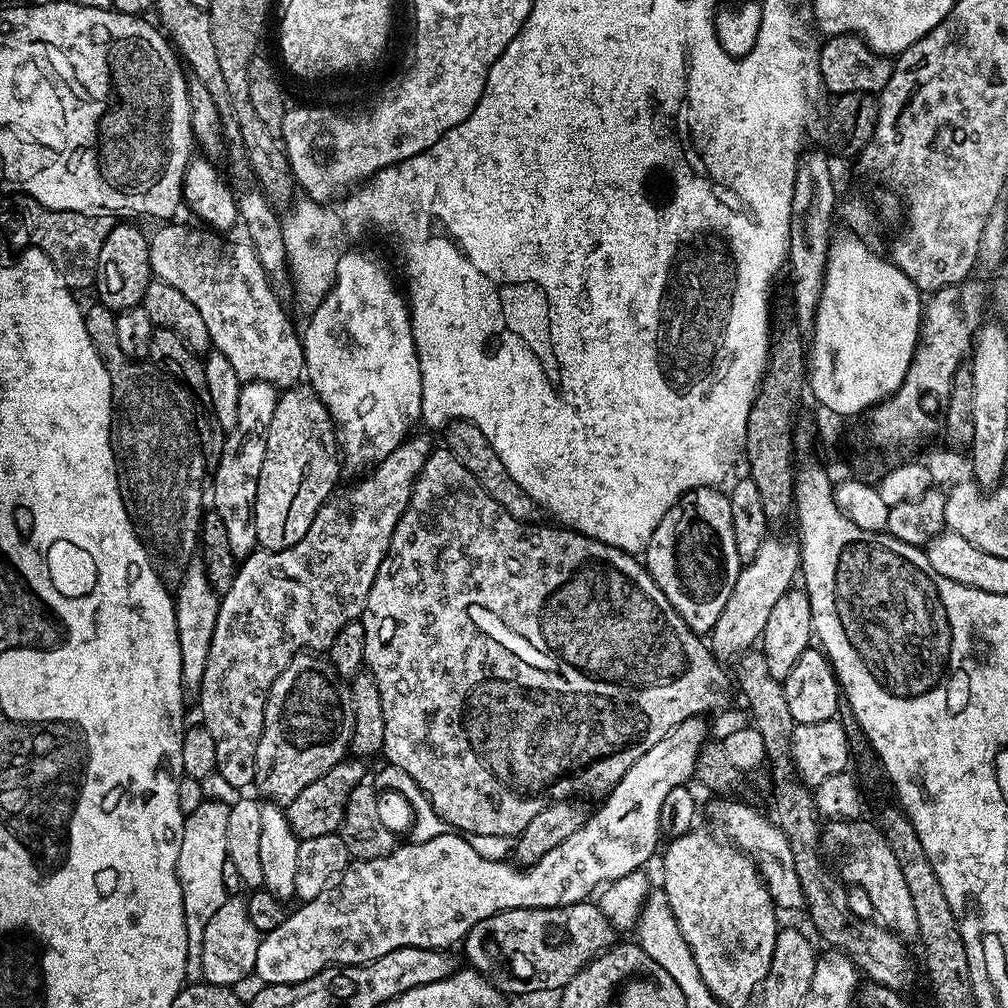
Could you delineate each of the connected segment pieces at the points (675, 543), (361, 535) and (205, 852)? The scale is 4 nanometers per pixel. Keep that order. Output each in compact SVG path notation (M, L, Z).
M716 486L695 488L674 502L666 510L666 518L658 522L658 530L654 530L642 560L658 590L666 594L686 626L697 634L711 633L742 567L738 546L734 546L728 492Z
M409 435L402 441L365 475L369 475L365 480L358 481L345 492L337 491L329 498L318 514L314 514L310 530L306 530L294 546L277 552L257 550L243 557L232 584L221 595L218 622L214 622L214 638L210 642L206 674L202 674L198 699L200 716L204 719L202 726L210 730L210 738L214 738L215 775L221 776L230 787L251 789L256 783L256 751L262 738L264 711L274 678L278 678L288 663L305 650L323 653L334 642L334 634L338 634L342 626L363 617L378 566L382 566L382 558L386 558L394 530L412 497L414 482L430 454L427 438L416 435Z
M205 799L194 810L194 814L184 817L182 842L178 850L176 873L182 890L182 910L186 918L186 938L188 939L188 957L186 958L186 977L196 982L202 977L202 934L206 934L206 925L222 902L230 893L222 886L222 866L228 861L226 854L226 814L228 804L225 801Z

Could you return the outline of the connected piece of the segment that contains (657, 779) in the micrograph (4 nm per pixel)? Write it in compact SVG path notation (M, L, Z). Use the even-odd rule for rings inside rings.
M692 716L679 724L669 736L662 738L658 746L646 750L626 774L603 797L604 805L593 811L585 822L562 846L554 846L550 854L542 854L538 862L527 866L517 866L507 859L491 860L482 858L474 850L471 839L445 830L441 836L429 840L416 840L412 844L401 843L390 854L382 858L352 860L335 888L318 894L318 898L305 900L300 909L289 911L288 916L278 926L278 930L263 933L258 946L255 979L264 984L297 984L323 968L368 964L390 954L399 948L451 949L451 944L459 945L482 918L490 918L499 912L515 908L553 908L582 904L589 899L592 891L603 889L614 880L639 872L644 863L656 852L656 843L662 840L660 815L666 794L675 788L683 788L696 774L696 759L701 748L709 739L709 725L700 716Z

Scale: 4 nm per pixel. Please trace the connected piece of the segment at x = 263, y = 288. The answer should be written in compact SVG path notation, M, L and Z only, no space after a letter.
M176 222L165 223L156 233L151 233L148 249L153 277L162 282L170 282L174 290L182 290L182 294L186 294L186 298L190 298L190 302L198 306L198 314L202 314L206 321L206 330L210 330L212 348L226 354L241 382L270 384L277 390L301 383L306 372L301 333L298 330L296 332L291 320L284 313L284 308L276 297L277 289L268 279L262 262L258 262L258 254L251 244L223 240L220 237L223 235L203 227L187 228L184 224L172 223Z

